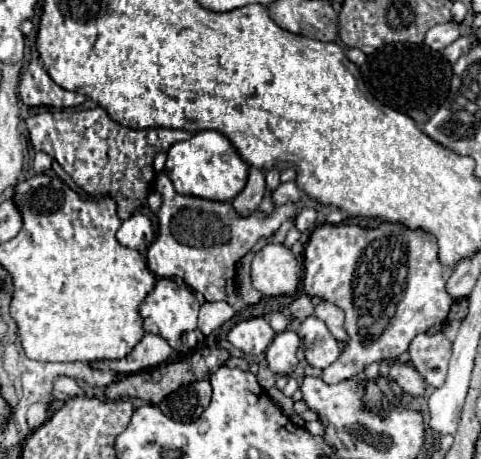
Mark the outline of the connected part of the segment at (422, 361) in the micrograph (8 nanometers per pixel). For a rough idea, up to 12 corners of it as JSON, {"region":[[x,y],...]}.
{"region":[[441,331],[409,345],[413,367],[431,387],[447,377],[451,343]]}

